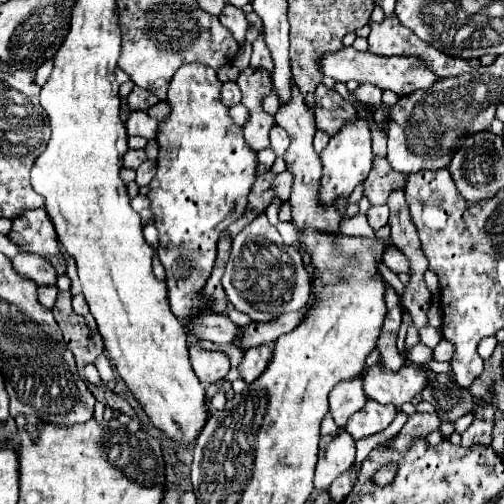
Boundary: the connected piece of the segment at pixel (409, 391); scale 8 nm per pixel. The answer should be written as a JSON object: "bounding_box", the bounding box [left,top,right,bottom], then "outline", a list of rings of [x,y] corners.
{"bounding_box":[363,363,425,409],"outline":[[[375,363],[363,373],[365,395],[383,405],[393,403],[397,409],[401,409],[403,403],[413,401],[425,383],[425,373],[419,367],[403,367],[395,373],[385,369],[385,365]]]}

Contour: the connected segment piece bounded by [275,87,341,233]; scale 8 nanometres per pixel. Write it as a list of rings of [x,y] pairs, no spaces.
[[[293,87],[293,97],[287,105],[281,105],[281,109],[275,115],[277,125],[281,125],[289,137],[291,137],[291,145],[285,151],[283,159],[287,165],[287,171],[293,173],[293,191],[289,197],[289,203],[293,207],[293,223],[297,227],[313,227],[313,229],[323,229],[329,233],[335,233],[341,221],[341,213],[337,213],[337,209],[333,207],[321,207],[319,199],[317,199],[317,191],[319,191],[319,179],[321,179],[321,161],[319,161],[319,153],[313,149],[313,135],[315,135],[315,119],[311,115],[311,111],[307,109],[303,95],[299,93],[297,87]]]

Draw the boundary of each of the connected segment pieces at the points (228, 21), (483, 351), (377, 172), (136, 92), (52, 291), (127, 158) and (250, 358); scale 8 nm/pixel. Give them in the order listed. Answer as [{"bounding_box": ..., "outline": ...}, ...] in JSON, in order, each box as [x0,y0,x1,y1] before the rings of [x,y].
[{"bounding_box":[219,5,247,45],"outline":[[[227,5],[221,15],[219,15],[219,21],[233,33],[235,41],[239,45],[245,43],[245,33],[247,33],[247,19],[245,19],[245,13],[239,9],[239,7],[233,7],[233,5]]]},{"bounding_box":[479,336,497,359],"outline":[[[495,336],[485,337],[485,339],[479,343],[479,355],[481,355],[481,359],[489,359],[491,353],[493,353],[493,349],[495,349],[495,345],[497,345]]]},{"bounding_box":[363,157,405,205],"outline":[[[375,157],[373,161],[373,167],[371,167],[371,173],[369,177],[363,181],[363,195],[371,201],[371,205],[383,205],[387,203],[387,197],[389,193],[401,185],[405,187],[405,175],[401,173],[395,173],[391,169],[391,165],[383,159],[383,157]]]},{"bounding_box":[127,87,159,111],"outline":[[[133,87],[133,91],[129,93],[129,97],[127,97],[127,101],[129,101],[129,109],[133,111],[133,109],[143,109],[143,111],[147,111],[151,105],[155,105],[155,103],[159,103],[159,99],[153,95],[153,93],[147,93],[145,89],[141,89],[141,87]]]},{"bounding_box":[39,287,57,309],"outline":[[[39,287],[39,303],[47,309],[51,309],[55,305],[55,297],[57,297],[57,287]]]},{"bounding_box":[123,151,147,169],"outline":[[[127,151],[127,153],[123,155],[123,167],[127,167],[127,169],[137,169],[145,159],[147,159],[145,151]]]},{"bounding_box":[239,345,273,383],"outline":[[[259,345],[259,347],[247,349],[243,361],[239,363],[241,379],[247,383],[253,383],[265,371],[271,355],[273,355],[273,345]]]}]

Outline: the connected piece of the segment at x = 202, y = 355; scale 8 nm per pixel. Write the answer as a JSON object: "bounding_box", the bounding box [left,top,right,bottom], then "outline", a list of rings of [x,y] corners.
{"bounding_box":[187,337,229,385],"outline":[[[187,337],[189,341],[189,355],[195,375],[203,385],[211,385],[213,381],[223,379],[229,373],[229,359],[225,353],[219,351],[203,351],[197,345],[197,339]]]}

